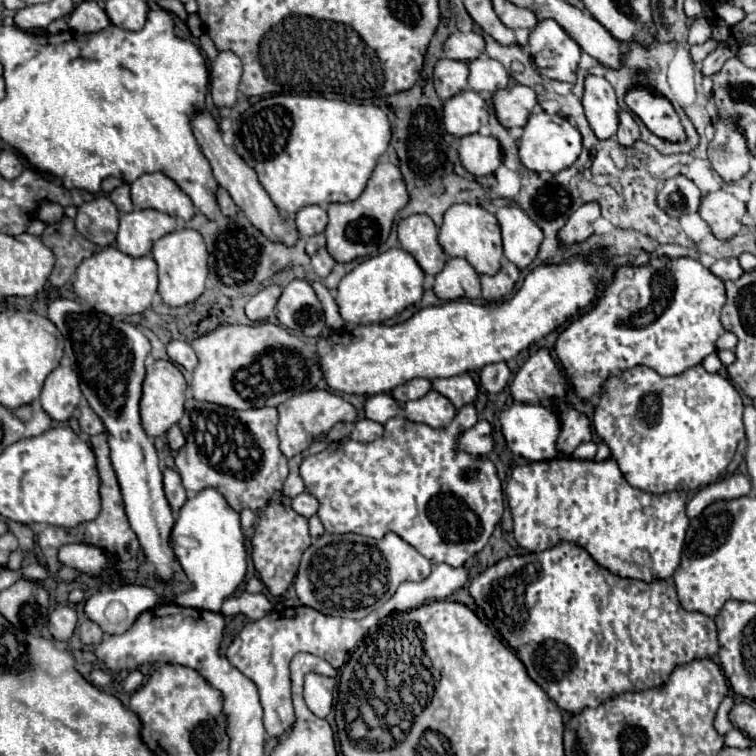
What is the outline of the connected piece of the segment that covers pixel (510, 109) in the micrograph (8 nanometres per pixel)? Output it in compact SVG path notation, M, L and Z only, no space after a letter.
M511 84L509 88L503 88L501 92L493 94L493 106L499 124L509 130L527 124L529 114L537 106L537 100L531 88L523 84Z

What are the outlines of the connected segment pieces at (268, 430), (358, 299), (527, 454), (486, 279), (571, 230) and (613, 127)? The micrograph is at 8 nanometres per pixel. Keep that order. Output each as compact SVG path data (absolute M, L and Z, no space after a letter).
M189 398L179 426L187 444L175 456L175 468L189 492L215 488L225 496L235 512L241 512L245 508L265 508L271 494L283 488L289 468L287 458L279 450L275 408L231 410L219 404Z
M391 248L379 256L363 260L353 268L337 288L339 314L347 324L375 324L401 314L423 296L423 272L417 260L403 248Z
M515 404L509 410L501 412L499 420L511 452L521 454L527 460L551 460L559 454L557 438L561 434L561 420L559 420L559 412L553 406Z
M503 260L501 270L495 276L481 276L481 290L483 290L483 300L491 302L497 298L507 298L513 288L515 282L519 280L519 270L515 264L511 264L509 260Z
M593 202L583 204L577 212L573 212L567 218L565 226L557 234L557 240L567 246L585 242L593 234L593 222L599 218L599 214L601 214L599 204L593 204Z
M587 76L583 108L591 130L599 140L607 140L617 134L619 128L619 104L613 86L601 76Z

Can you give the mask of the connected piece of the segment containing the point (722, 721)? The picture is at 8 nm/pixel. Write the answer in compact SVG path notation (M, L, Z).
M726 696L721 702L714 720L714 727L717 728L717 732L723 736L731 730L731 724L729 724L729 712L734 706L732 697Z

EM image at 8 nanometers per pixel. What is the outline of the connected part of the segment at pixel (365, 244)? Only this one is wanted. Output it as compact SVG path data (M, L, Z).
M379 162L363 190L363 194L349 204L329 204L329 224L325 228L327 250L337 262L351 262L355 258L373 256L379 252L389 238L391 226L399 210L403 210L409 202L409 194L403 182L399 168L391 162Z

